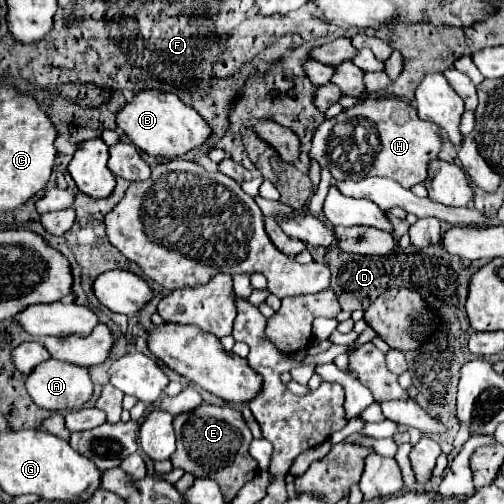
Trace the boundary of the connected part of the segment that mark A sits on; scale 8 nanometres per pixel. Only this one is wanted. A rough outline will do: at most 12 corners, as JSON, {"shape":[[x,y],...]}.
{"shape":[[48,359],[26,377],[48,411],[80,409],[92,397],[86,367]]}

